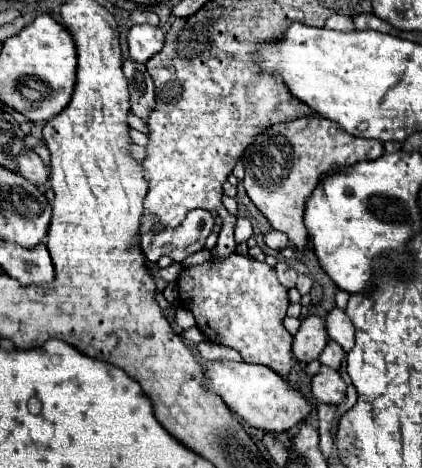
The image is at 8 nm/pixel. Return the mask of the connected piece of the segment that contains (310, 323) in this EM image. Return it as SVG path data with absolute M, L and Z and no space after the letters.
M307 316L301 322L299 332L293 336L293 356L299 362L317 360L325 344L327 344L327 330L323 318Z

